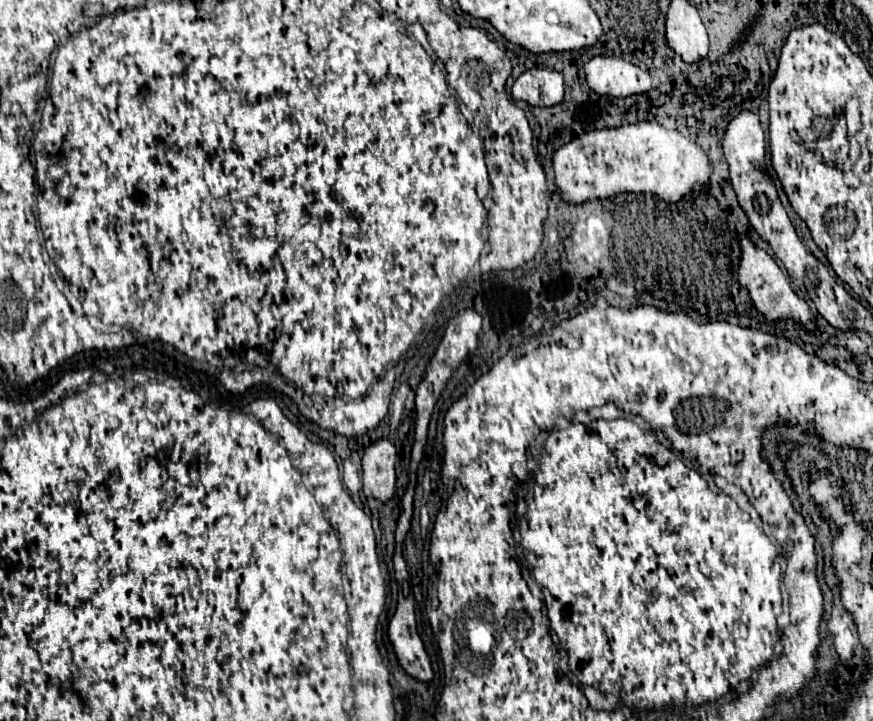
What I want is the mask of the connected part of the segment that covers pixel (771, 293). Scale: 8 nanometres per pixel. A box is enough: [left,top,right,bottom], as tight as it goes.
[738,239,816,331]

